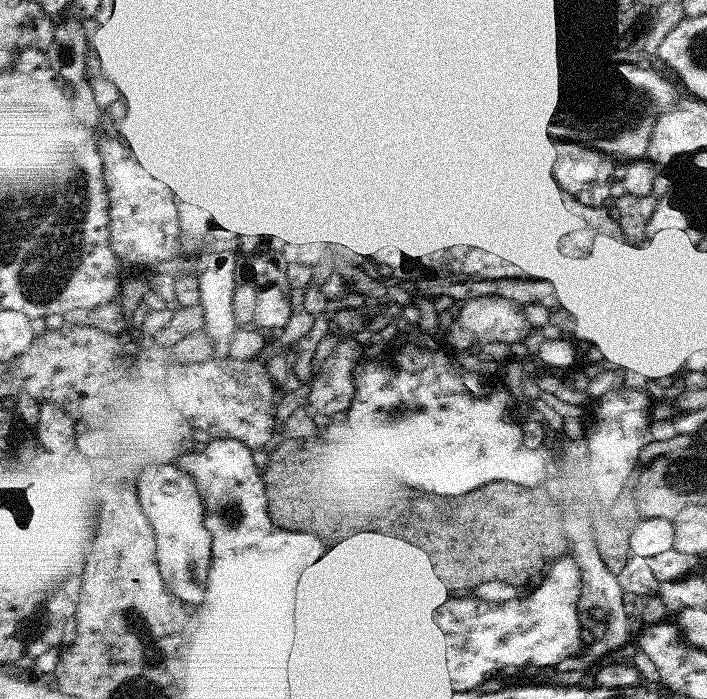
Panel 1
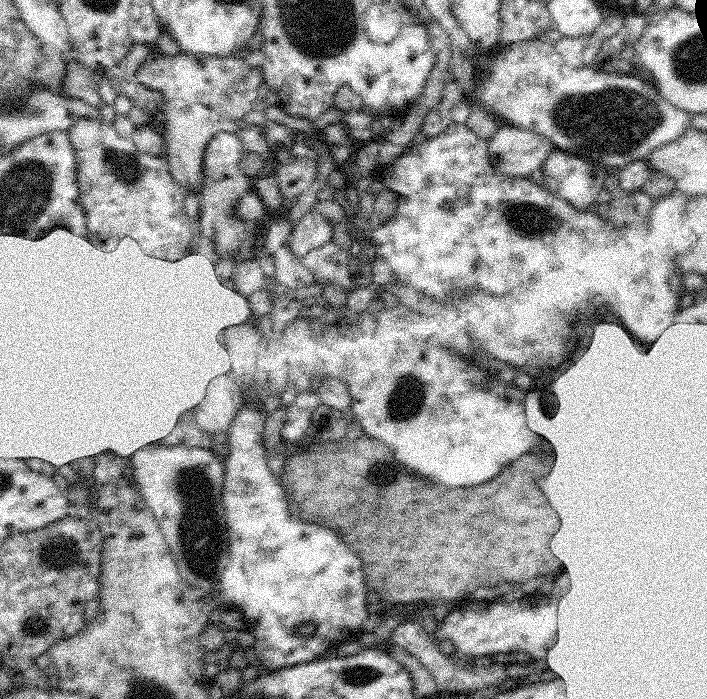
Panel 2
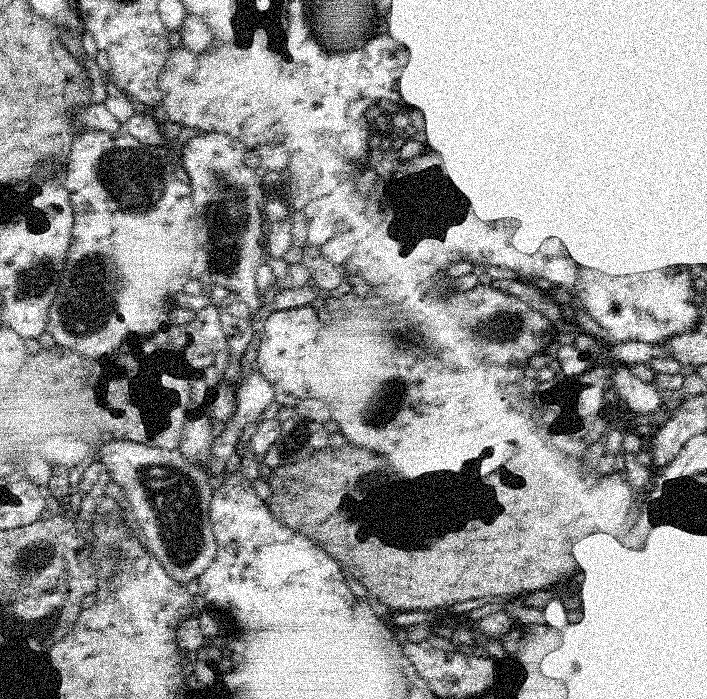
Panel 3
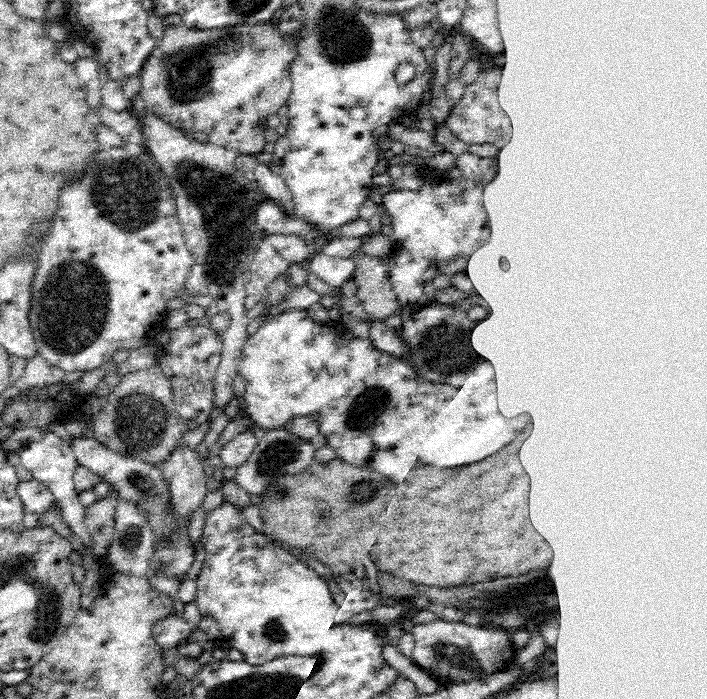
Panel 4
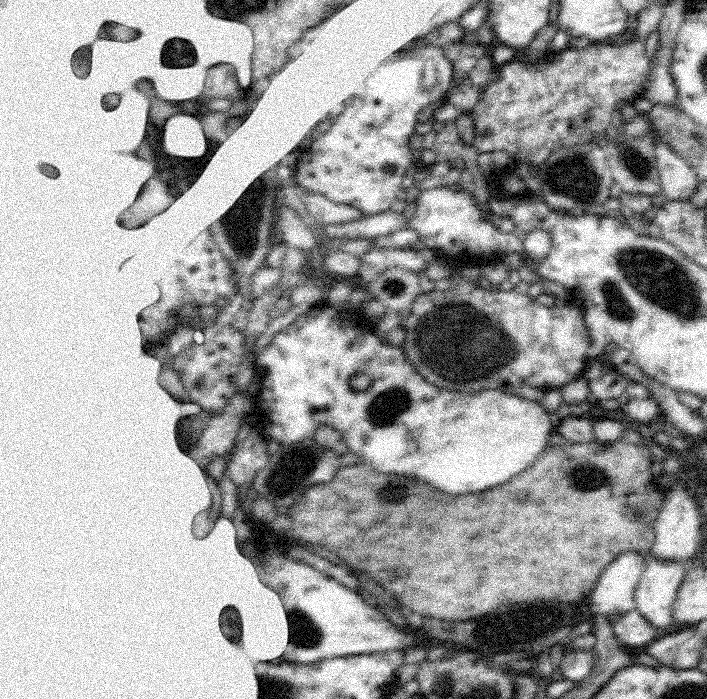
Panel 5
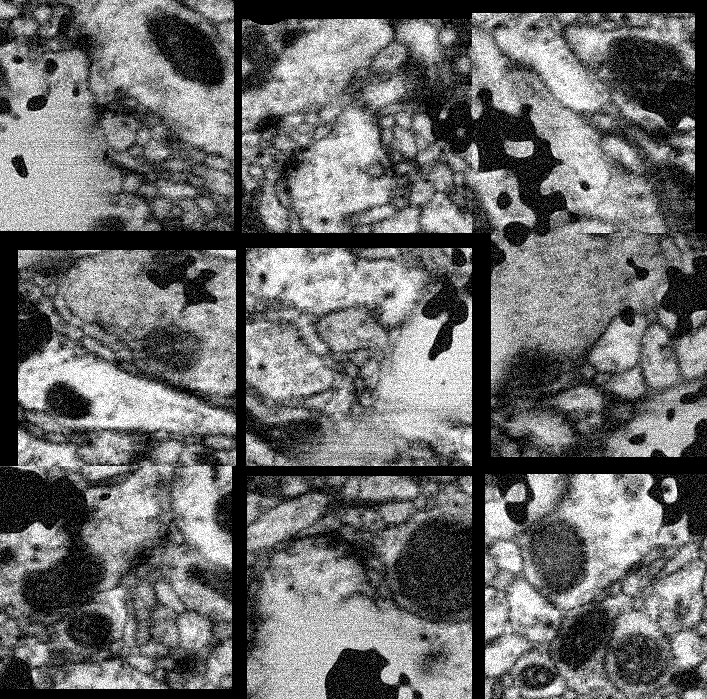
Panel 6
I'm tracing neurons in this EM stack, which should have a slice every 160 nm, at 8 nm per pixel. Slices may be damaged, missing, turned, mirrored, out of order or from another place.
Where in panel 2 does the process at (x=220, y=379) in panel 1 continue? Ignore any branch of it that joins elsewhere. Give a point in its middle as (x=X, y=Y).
(x=217, y=397)

